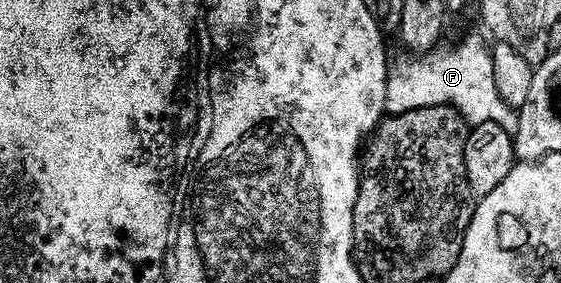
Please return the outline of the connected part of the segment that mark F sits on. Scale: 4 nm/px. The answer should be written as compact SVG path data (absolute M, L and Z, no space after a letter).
M469 34L458 46L450 50L434 49L430 53L422 53L420 56L413 56L410 62L401 62L395 66L395 72L390 73L389 79L385 82L385 108L389 114L402 114L415 108L424 106L453 106L464 116L470 127L479 124L499 124L508 134L517 133L518 111L506 104L503 96L495 89L495 68L493 67L493 56L490 47L477 34Z

